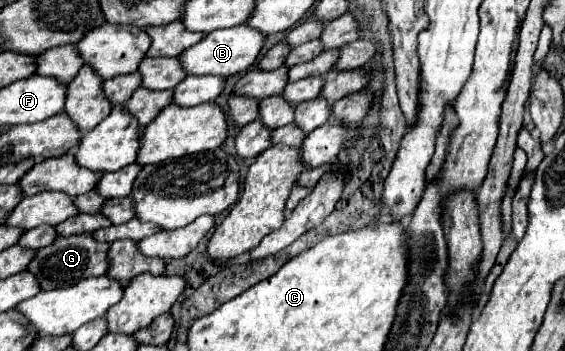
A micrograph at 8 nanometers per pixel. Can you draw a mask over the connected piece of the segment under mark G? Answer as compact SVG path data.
M74 234L68 238L58 238L54 244L38 250L38 254L30 262L28 270L38 278L42 290L64 288L64 286L78 282L82 278L106 274L106 270L110 266L110 262L106 262L106 250L108 248L110 248L110 244L98 242L90 234Z

